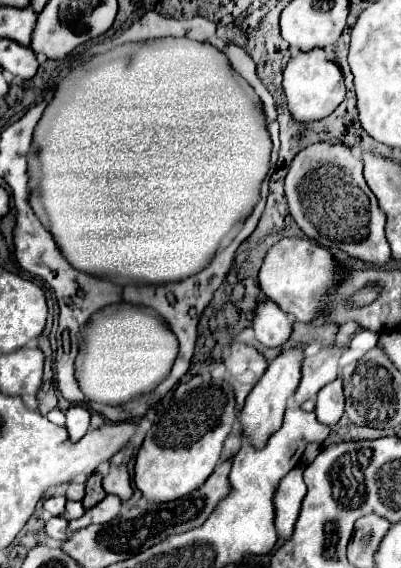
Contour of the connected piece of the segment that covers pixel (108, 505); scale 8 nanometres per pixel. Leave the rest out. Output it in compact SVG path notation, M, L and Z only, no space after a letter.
M105 496L95 508L91 508L91 510L87 510L85 514L83 514L83 518L79 518L79 520L71 520L69 522L69 528L75 532L75 530L81 530L81 528L85 528L85 526L89 526L89 524L105 524L105 522L109 522L109 520L113 520L117 514L119 514L119 510L121 510L121 500L117 498L117 496Z

